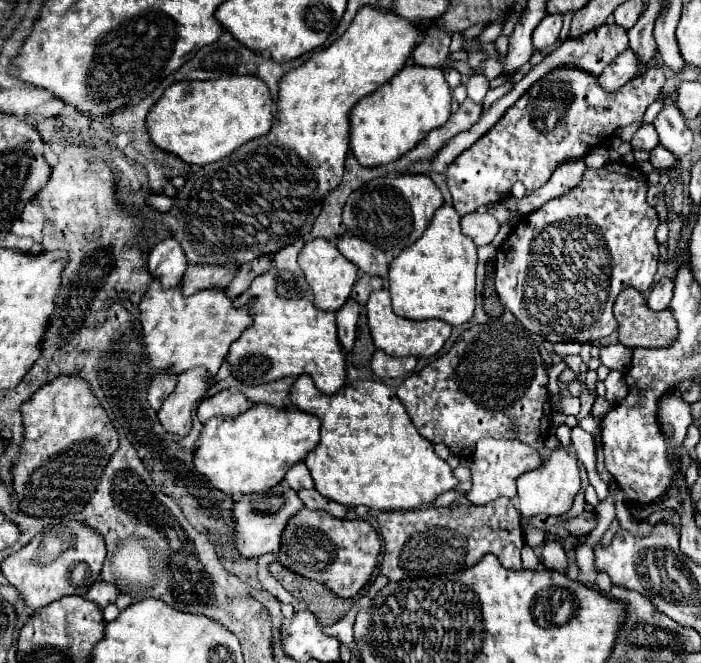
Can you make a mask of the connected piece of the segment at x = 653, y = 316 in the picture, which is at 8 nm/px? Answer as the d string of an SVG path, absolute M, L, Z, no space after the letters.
M635 288L621 290L621 294L615 300L613 312L619 322L619 330L617 330L619 342L629 348L637 348L637 346L663 348L663 346L669 346L673 340L677 340L677 320L673 320L673 312L669 312L669 308L665 308L661 312L653 312L645 304L643 294L639 294Z

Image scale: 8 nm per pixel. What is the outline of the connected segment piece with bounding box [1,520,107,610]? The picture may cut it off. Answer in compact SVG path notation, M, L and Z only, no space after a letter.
M71 520L67 524L57 524L39 532L27 546L9 554L3 560L1 570L9 580L9 584L21 592L25 604L31 610L39 610L55 600L61 600L67 594L85 596L87 588L73 586L69 580L69 572L75 564L85 562L91 568L91 578L97 580L105 556L107 556L105 540L101 540L101 536L97 536L97 532L93 532L87 524L81 524L79 520Z

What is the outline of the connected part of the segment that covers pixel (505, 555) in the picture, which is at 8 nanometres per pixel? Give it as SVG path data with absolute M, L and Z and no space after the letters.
M497 498L485 506L425 506L413 512L381 512L377 516L383 536L381 572L399 582L427 574L455 574L473 568L485 554L495 554L505 568L521 570L521 550L525 536L521 530L521 514L509 498Z

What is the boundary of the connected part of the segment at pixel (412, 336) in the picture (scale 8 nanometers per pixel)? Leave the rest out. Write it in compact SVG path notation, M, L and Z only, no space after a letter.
M387 288L371 292L365 308L367 308L367 320L369 320L369 328L371 328L371 336L373 336L375 346L391 356L409 356L409 354L417 356L417 358L419 356L433 356L443 348L443 344L451 336L451 324L445 324L443 320L413 322L413 320L405 320L405 318L397 316L391 308Z

